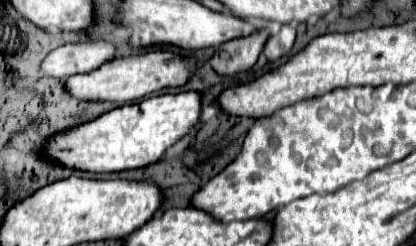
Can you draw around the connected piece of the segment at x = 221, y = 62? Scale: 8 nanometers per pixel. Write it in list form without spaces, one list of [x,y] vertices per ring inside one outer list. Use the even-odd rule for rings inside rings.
[[[261,29],[249,37],[223,43],[211,59],[213,69],[219,75],[235,75],[241,71],[249,71],[257,63],[267,43],[267,37],[269,37],[267,29]]]

